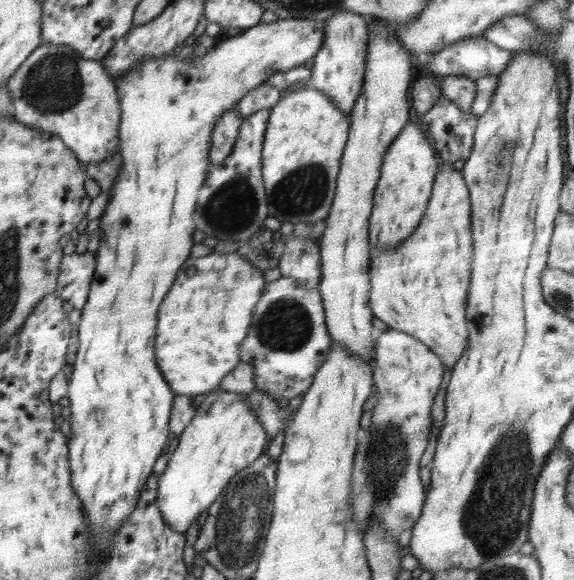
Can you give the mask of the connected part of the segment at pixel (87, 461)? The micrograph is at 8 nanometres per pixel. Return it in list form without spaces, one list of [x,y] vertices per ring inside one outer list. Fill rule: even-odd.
[[[278,19],[270,23],[260,23],[249,27],[240,34],[230,37],[218,45],[215,48],[208,50],[204,56],[194,56],[194,58],[188,58],[189,54],[182,49],[176,52],[172,52],[168,55],[158,56],[150,60],[144,60],[140,66],[128,70],[124,76],[120,76],[115,81],[118,99],[120,101],[120,111],[122,115],[120,118],[120,127],[118,133],[118,139],[120,139],[119,153],[122,155],[122,168],[120,168],[120,174],[116,178],[116,182],[112,184],[112,188],[109,189],[110,202],[106,204],[104,213],[100,217],[101,228],[101,240],[98,237],[98,251],[95,255],[95,269],[93,274],[93,281],[89,288],[86,300],[86,304],[82,311],[82,317],[80,317],[78,333],[78,351],[76,354],[76,360],[74,361],[74,367],[72,369],[72,377],[68,381],[67,398],[70,401],[71,409],[71,434],[68,440],[68,462],[70,462],[70,486],[74,488],[76,496],[82,500],[82,508],[84,508],[84,514],[90,521],[92,527],[92,540],[96,540],[96,556],[102,556],[104,548],[108,548],[112,536],[122,528],[123,522],[132,514],[134,508],[136,508],[136,502],[138,502],[138,496],[146,484],[146,480],[153,472],[154,464],[160,455],[162,455],[170,441],[168,435],[170,430],[168,427],[168,420],[172,411],[174,393],[171,390],[169,384],[162,377],[158,364],[156,363],[156,357],[154,357],[154,337],[156,337],[156,325],[158,325],[158,319],[156,319],[156,313],[158,313],[158,307],[160,303],[164,301],[166,293],[170,291],[182,263],[190,257],[190,251],[194,247],[194,241],[192,241],[192,235],[196,231],[196,224],[192,221],[192,215],[194,215],[194,209],[196,209],[196,199],[198,199],[198,191],[202,189],[202,185],[206,183],[206,175],[208,175],[208,167],[210,167],[210,147],[212,147],[212,131],[214,131],[214,125],[216,125],[218,119],[222,117],[222,113],[226,113],[230,107],[237,107],[237,103],[255,87],[258,87],[264,83],[268,83],[270,75],[274,75],[279,71],[285,72],[289,69],[303,66],[308,59],[312,59],[320,47],[322,46],[324,38],[324,20],[314,19]]]

